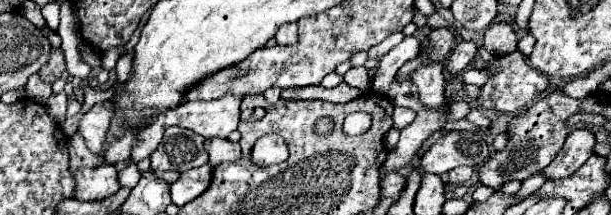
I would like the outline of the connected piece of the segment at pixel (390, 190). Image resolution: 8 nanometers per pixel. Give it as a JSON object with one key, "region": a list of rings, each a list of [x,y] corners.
{"region":[[[385,172],[381,176],[381,194],[383,196],[399,196],[399,192],[405,186],[405,176],[395,174],[395,172]]]}

